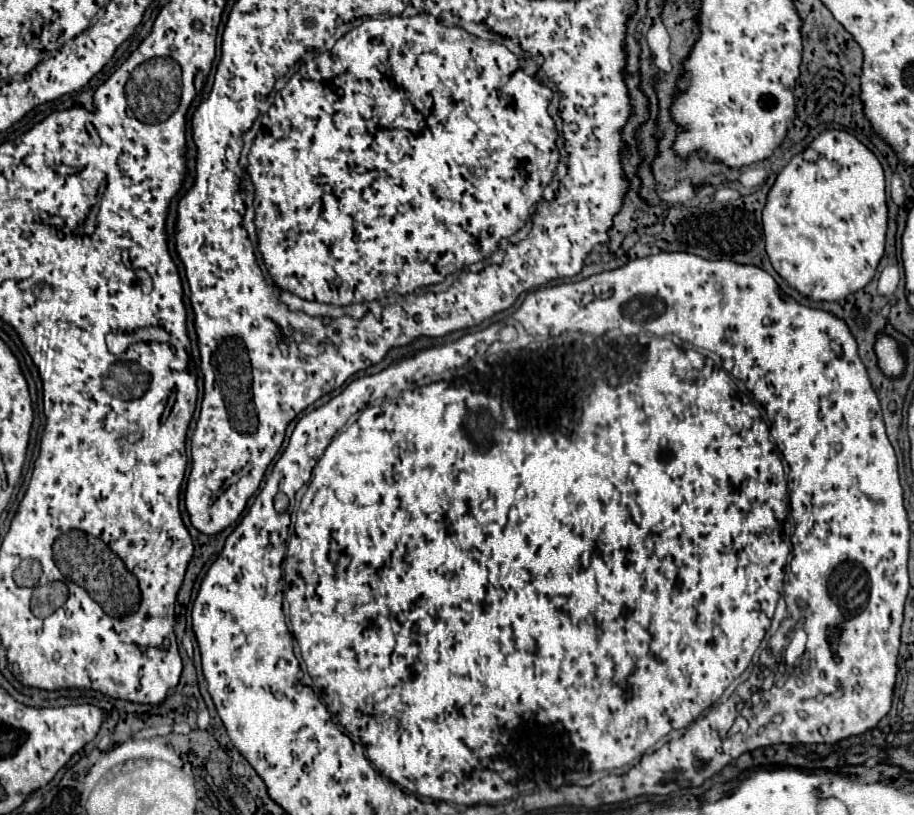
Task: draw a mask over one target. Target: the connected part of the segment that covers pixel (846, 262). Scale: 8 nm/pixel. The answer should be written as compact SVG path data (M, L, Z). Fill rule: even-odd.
M827 129L823 133L819 133L811 145L811 149L815 149L819 153L817 161L805 161L803 155L795 155L785 167L783 171L777 175L775 185L771 187L769 195L767 195L767 203L763 209L763 232L765 239L765 249L775 271L793 287L797 289L801 295L809 297L811 301L839 301L841 297L847 297L849 293L857 293L861 291L875 275L877 265L885 253L885 233L887 233L887 199L885 199L885 171L879 163L879 159L853 135L849 135L847 131L837 131L837 129Z

